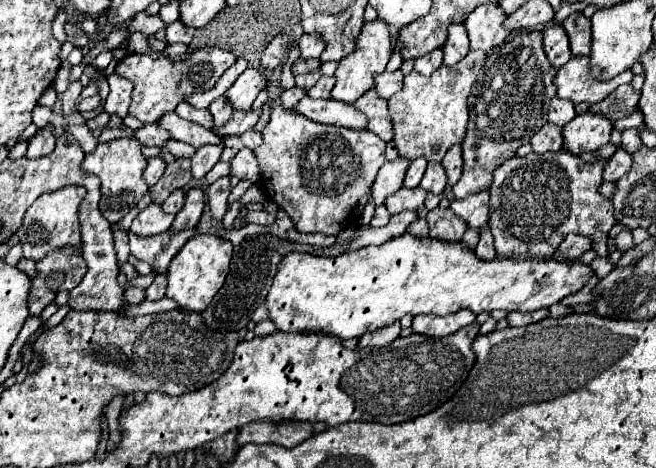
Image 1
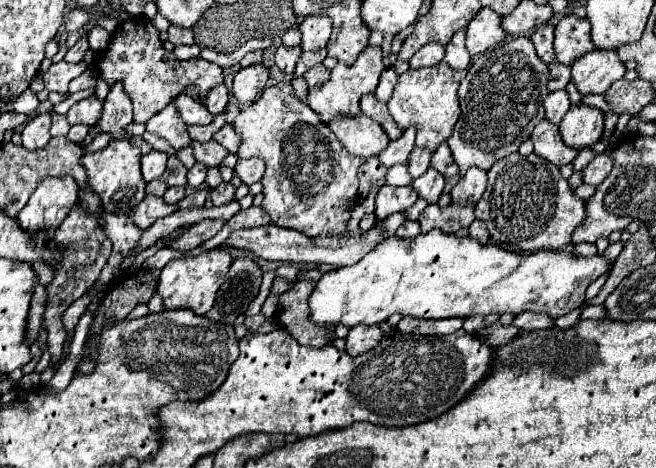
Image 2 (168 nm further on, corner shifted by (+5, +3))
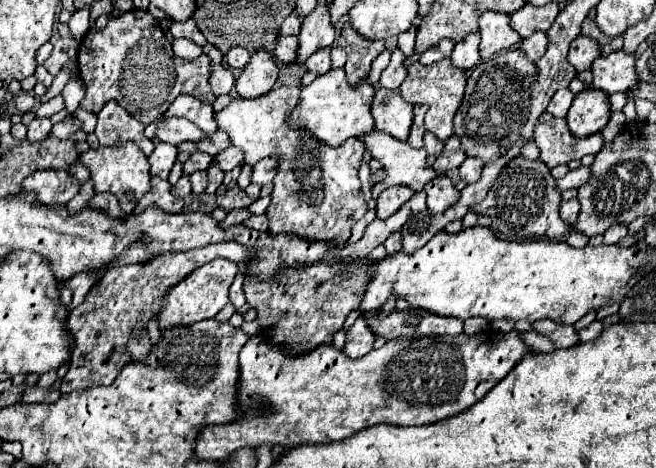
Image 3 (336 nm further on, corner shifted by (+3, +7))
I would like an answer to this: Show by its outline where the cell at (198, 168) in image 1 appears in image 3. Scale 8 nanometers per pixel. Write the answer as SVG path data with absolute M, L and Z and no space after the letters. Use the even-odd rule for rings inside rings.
M206 170L190 174L190 182L192 182L192 192L194 194L202 194L204 188L206 188Z

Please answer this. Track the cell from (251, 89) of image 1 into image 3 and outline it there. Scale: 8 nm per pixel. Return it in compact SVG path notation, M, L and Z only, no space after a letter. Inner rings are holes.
M264 50L252 54L246 68L236 78L236 90L242 98L258 98L272 90L278 78L278 66Z

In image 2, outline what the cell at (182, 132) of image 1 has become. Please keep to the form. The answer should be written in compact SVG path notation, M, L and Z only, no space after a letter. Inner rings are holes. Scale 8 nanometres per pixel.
M210 140L208 144L192 142L192 148L194 148L196 160L208 168L218 168L222 164L222 160L228 156L228 150L222 148L220 144L216 144L214 140Z

